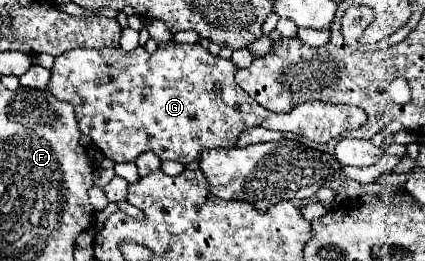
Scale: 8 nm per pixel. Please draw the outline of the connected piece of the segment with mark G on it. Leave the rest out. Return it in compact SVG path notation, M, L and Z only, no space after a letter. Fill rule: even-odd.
M176 41L160 43L158 49L150 55L144 47L136 47L126 53L124 49L72 49L62 53L52 67L52 79L48 83L48 91L60 101L72 103L78 127L84 135L92 139L92 143L104 153L104 157L114 163L136 161L140 153L152 151L162 161L180 161L190 163L198 161L204 149L216 147L234 147L238 135L248 127L266 127L266 129L298 133L310 141L326 143L338 137L344 131L358 129L366 123L366 113L352 105L332 105L322 101L306 101L296 105L290 113L275 113L258 105L254 99L242 91L236 81L236 65L230 59L212 57L202 45L182 45ZM220 83L222 93L214 93L212 85Z

